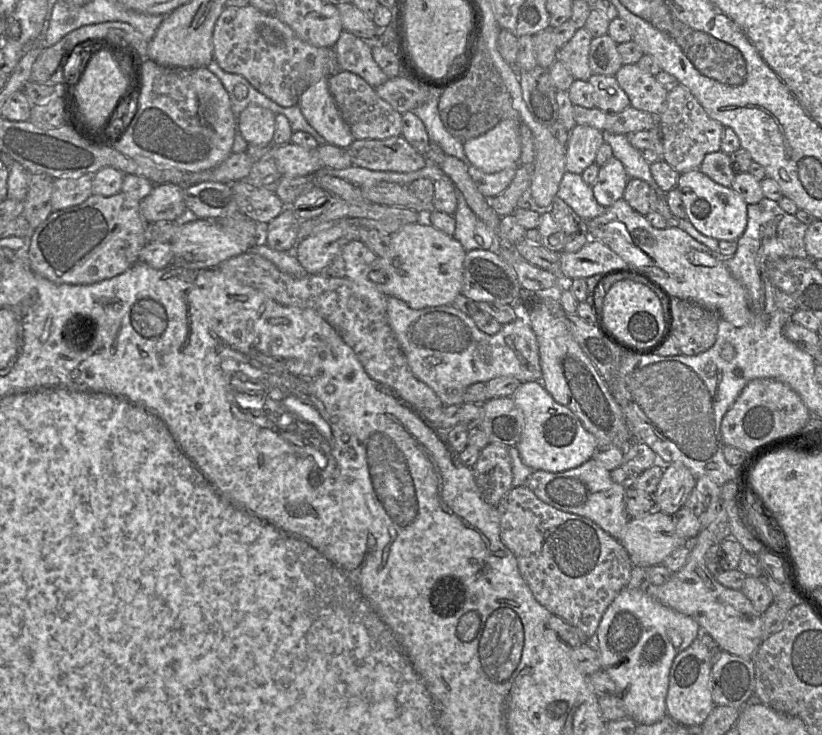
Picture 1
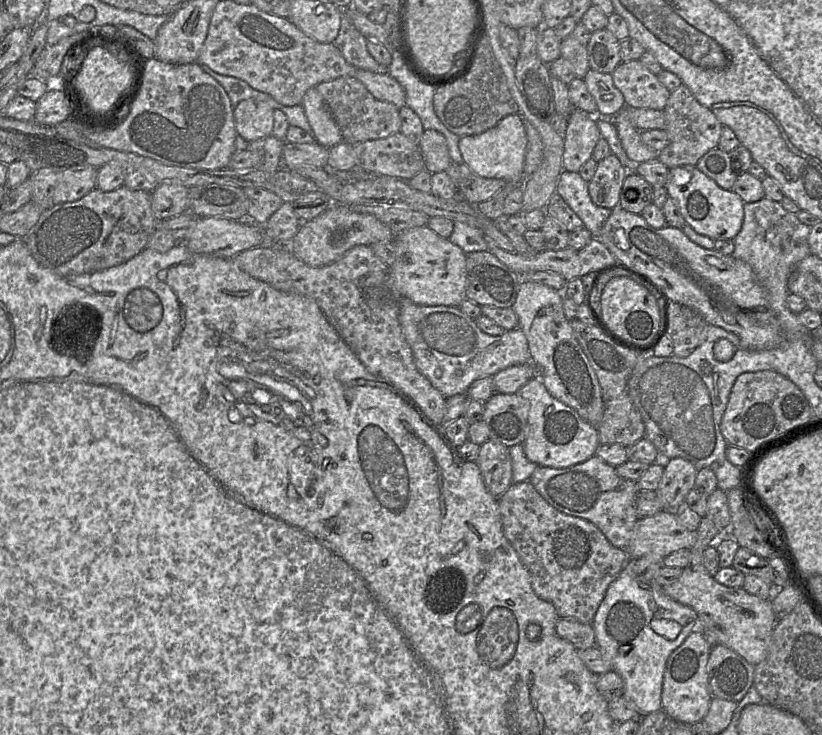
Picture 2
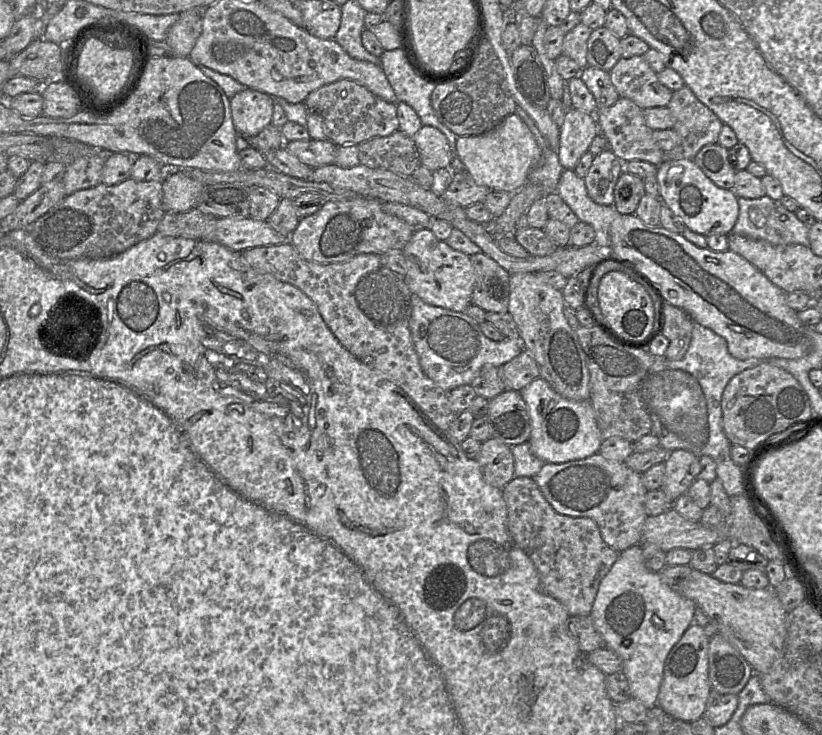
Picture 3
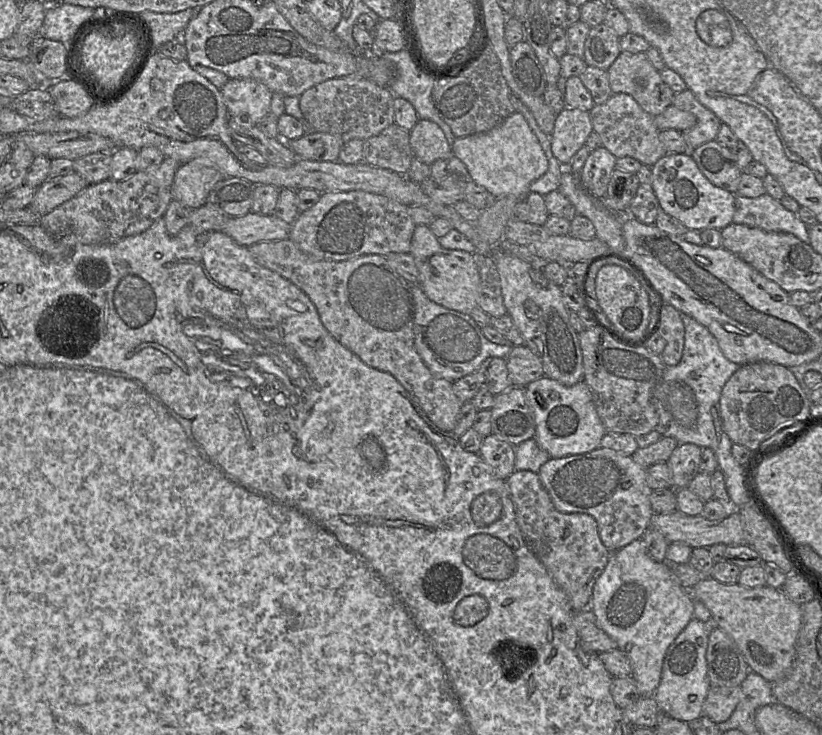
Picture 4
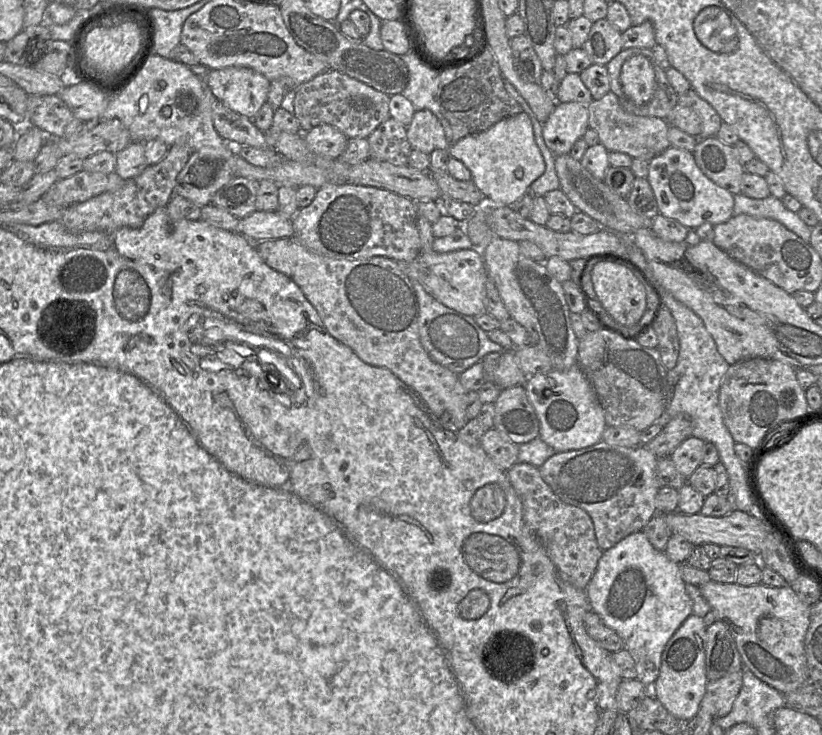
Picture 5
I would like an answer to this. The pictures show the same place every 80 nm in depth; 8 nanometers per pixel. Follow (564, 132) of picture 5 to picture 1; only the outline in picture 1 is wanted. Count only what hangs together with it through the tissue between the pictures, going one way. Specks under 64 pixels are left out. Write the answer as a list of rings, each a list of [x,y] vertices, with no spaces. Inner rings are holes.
[[[576,124],[569,132],[566,146],[566,171],[581,175],[595,162],[597,151],[603,143],[604,139],[600,130]]]

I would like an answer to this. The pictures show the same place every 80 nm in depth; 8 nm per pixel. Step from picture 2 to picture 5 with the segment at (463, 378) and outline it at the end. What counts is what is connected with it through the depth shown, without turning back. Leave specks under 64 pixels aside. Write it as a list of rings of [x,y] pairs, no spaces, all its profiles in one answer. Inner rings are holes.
[[[412,280],[412,284],[419,301],[420,342],[433,361],[459,375],[487,354],[504,350],[488,337],[474,317],[445,306],[427,293],[419,281]]]

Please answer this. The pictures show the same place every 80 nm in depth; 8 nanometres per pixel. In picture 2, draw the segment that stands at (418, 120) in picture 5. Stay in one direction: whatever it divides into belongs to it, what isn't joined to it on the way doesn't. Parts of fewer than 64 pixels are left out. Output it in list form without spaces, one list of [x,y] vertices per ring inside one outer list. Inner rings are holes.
[[[425,130],[418,146],[423,156],[425,170],[430,173],[446,171],[451,165],[447,141],[441,133]]]

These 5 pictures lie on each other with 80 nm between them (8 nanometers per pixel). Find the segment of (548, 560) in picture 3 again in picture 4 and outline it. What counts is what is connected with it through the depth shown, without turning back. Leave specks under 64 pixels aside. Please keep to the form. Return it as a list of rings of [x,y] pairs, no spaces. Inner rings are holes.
[[[515,470],[505,482],[514,504],[516,522],[528,548],[566,594],[576,613],[590,608],[594,583],[611,555],[601,542],[595,519],[586,513],[558,511],[535,472]]]

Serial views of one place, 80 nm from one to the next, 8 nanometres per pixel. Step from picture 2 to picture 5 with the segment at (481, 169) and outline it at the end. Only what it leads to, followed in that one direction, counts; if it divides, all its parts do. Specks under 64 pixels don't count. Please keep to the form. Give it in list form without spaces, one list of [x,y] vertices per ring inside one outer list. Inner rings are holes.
[[[521,112],[507,117],[488,130],[466,136],[451,144],[450,157],[461,161],[471,172],[472,181],[495,205],[512,205],[530,191],[531,184],[543,175],[545,160],[535,141],[529,115]]]

